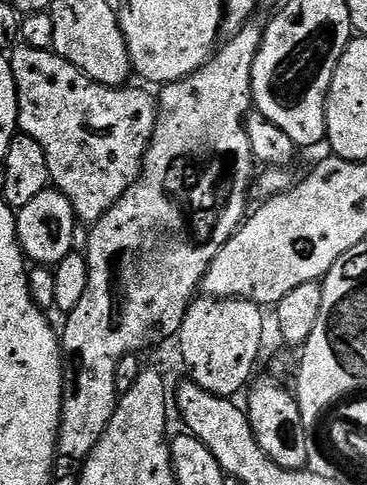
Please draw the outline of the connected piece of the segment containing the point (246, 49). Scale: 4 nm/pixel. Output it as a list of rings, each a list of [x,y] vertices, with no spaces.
[[[253,25],[242,26],[241,31],[226,41],[229,42],[226,46],[224,43],[193,74],[176,85],[164,87],[166,96],[174,97],[177,105],[173,114],[173,130],[177,134],[169,131],[165,116],[158,117],[140,176],[98,222],[92,223],[87,249],[87,292],[83,292],[83,300],[71,311],[67,326],[59,334],[61,361],[65,367],[61,427],[57,433],[57,448],[62,459],[84,460],[95,444],[99,444],[99,436],[103,436],[117,407],[115,368],[119,360],[128,354],[140,355],[148,346],[157,346],[180,335],[183,316],[189,303],[194,301],[211,260],[219,248],[227,244],[250,209],[249,185],[255,182],[255,159],[245,131],[245,119],[253,106],[253,65],[263,33],[260,25]]]

